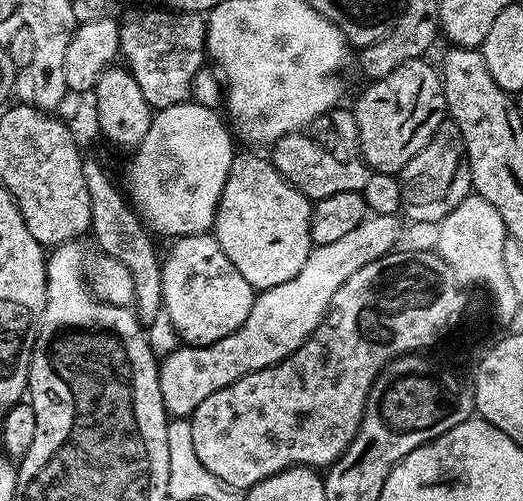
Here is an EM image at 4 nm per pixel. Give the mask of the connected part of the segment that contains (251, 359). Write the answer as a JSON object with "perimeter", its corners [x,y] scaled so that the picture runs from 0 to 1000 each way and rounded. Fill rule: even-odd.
{"perimeter":[[[711,427],[696,437],[677,463],[662,463],[662,471],[652,471],[648,479],[639,479],[639,487],[616,487],[598,491],[585,527],[577,527],[577,543],[562,551],[562,559],[547,559],[547,567],[532,567],[514,579],[495,581],[486,599],[486,615],[478,615],[478,631],[470,631],[470,647],[455,655],[440,671],[417,679],[400,691],[363,691],[346,689],[342,695],[312,709],[306,733],[306,772],[310,774],[310,798],[314,814],[331,836],[359,834],[394,798],[394,790],[403,790],[417,782],[417,774],[432,774],[432,766],[447,766],[463,750],[478,743],[493,743],[511,731],[532,727],[547,719],[585,681],[602,667],[608,647],[623,631],[631,607],[639,599],[639,583],[685,543],[700,527],[723,519],[732,507],[748,507],[759,497],[757,481],[765,475],[767,437],[757,431],[730,431],[728,427]]]}

